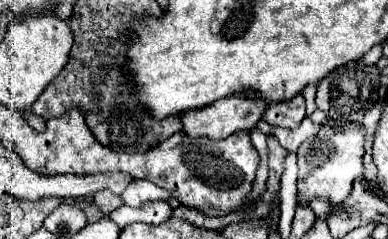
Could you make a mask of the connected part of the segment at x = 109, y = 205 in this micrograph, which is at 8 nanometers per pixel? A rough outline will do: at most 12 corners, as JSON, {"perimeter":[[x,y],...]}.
{"perimeter":[[113,192],[93,196],[99,210],[109,216],[123,202]]}

